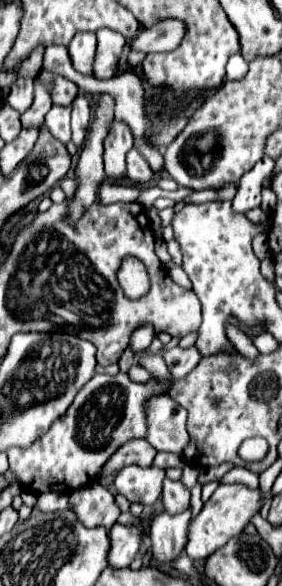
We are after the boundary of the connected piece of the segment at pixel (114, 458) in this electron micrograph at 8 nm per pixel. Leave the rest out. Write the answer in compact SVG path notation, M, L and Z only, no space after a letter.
M145 439L129 441L123 447L119 447L119 451L115 451L115 455L111 455L111 459L107 461L107 467L103 467L103 475L99 475L99 479L105 479L107 475L115 475L117 471L121 471L127 465L149 467L155 455L157 455L157 451Z

